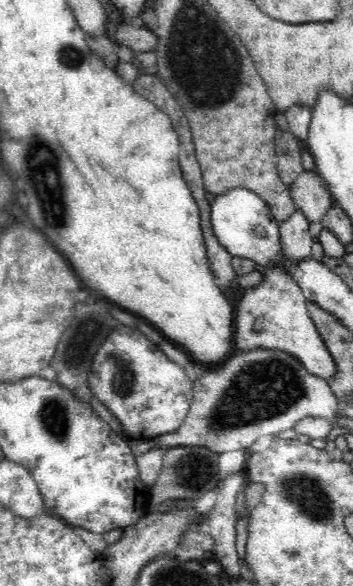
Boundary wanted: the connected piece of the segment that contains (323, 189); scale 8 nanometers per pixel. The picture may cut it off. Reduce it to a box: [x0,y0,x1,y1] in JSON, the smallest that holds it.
[290,170,334,222]

